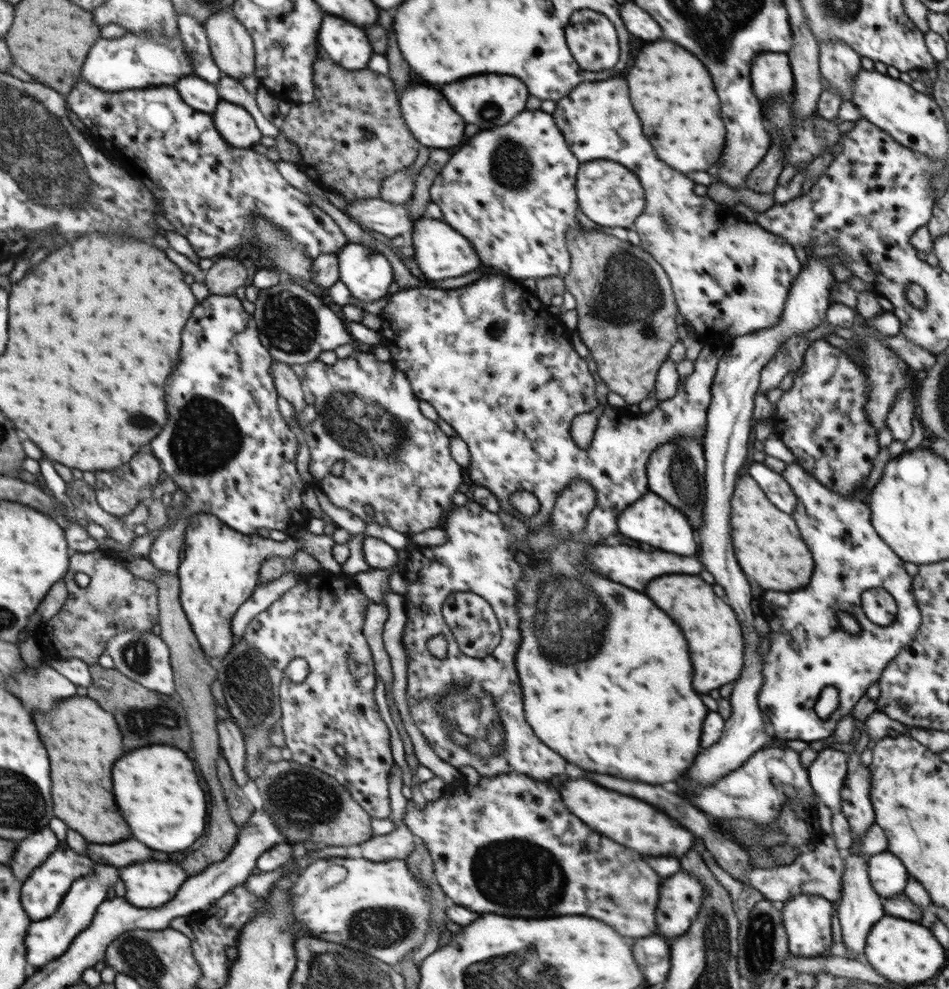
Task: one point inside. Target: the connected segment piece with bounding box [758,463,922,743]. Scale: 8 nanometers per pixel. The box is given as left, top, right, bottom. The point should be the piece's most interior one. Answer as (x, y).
(850, 556)

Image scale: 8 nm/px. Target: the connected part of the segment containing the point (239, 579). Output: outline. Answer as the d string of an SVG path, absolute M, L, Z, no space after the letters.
M204 512L194 515L185 532L185 558L177 575L181 576L181 601L193 623L194 632L205 650L205 656L224 658L232 648L234 634L230 628L235 612L258 585L258 572L268 556L290 558L303 547L296 539L276 542L260 535L238 534L220 517Z

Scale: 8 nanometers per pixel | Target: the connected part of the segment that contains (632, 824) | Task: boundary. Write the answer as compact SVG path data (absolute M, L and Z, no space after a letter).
M566 780L564 786L560 786L560 794L564 798L566 808L570 812L574 812L590 828L616 840L618 844L635 849L643 856L662 855L681 859L698 843L696 836L691 831L677 822L674 824L670 820L670 816L658 812L654 806L650 806L642 800L606 790L588 780Z

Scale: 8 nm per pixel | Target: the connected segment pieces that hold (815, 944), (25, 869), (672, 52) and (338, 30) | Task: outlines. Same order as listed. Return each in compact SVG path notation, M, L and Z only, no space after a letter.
M808 893L794 895L794 898L779 903L782 924L789 940L789 954L804 958L816 958L831 948L832 940L832 901Z
M50 828L21 840L12 861L8 864L16 881L24 883L30 877L32 870L44 862L56 850L59 843Z
M670 40L652 42L640 50L636 56L634 66L626 74L628 86L630 86L630 98L632 104L642 120L644 132L648 140L652 142L654 150L658 152L658 158L664 160L668 166L680 170L680 172L694 172L697 170L706 171L712 164L716 164L720 150L724 146L724 122L720 118L720 100L714 90L714 82L704 68L704 64L684 50L682 46L674 44Z
M324 16L318 41L328 58L348 70L371 67L374 52L364 30L342 18Z

